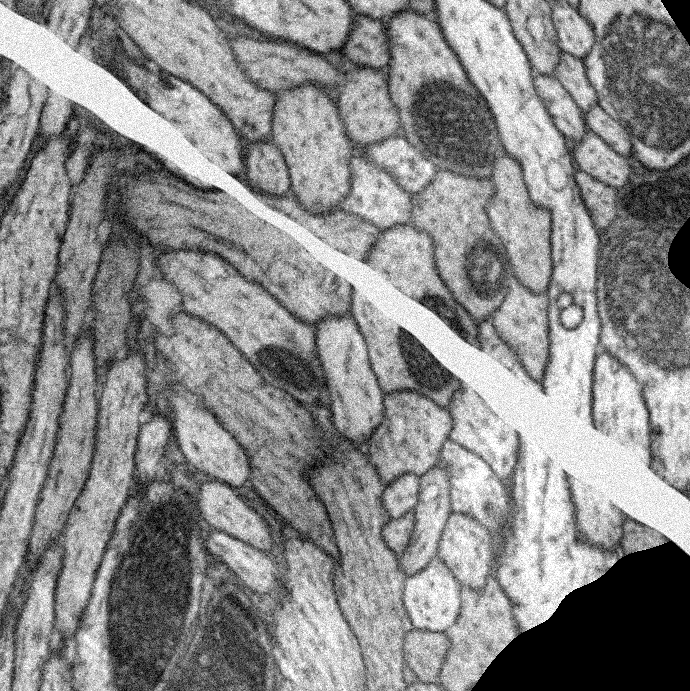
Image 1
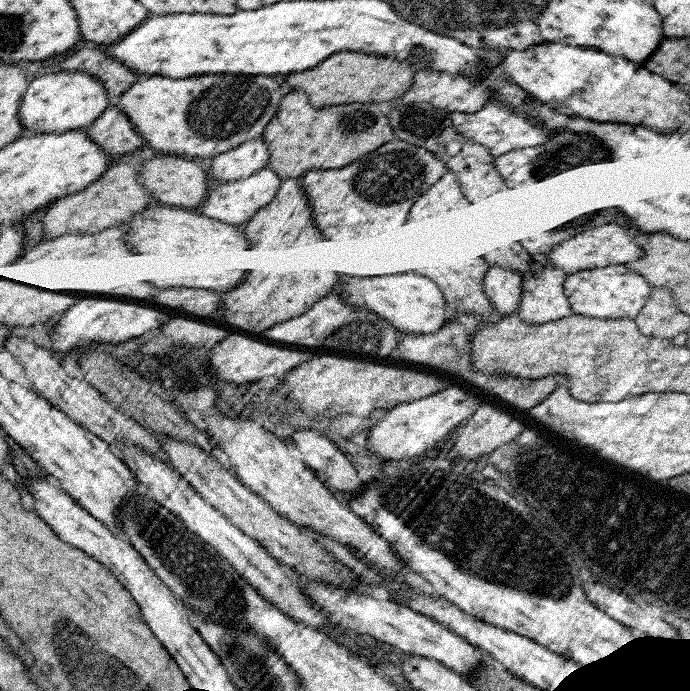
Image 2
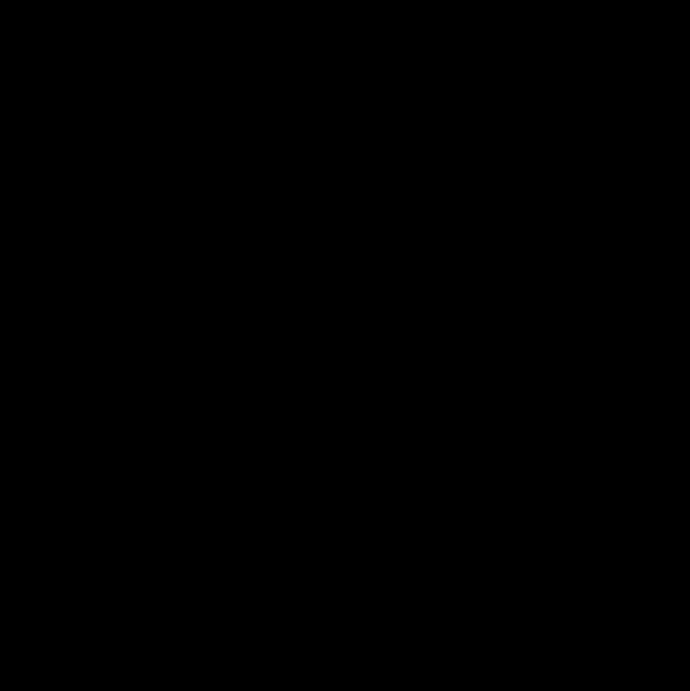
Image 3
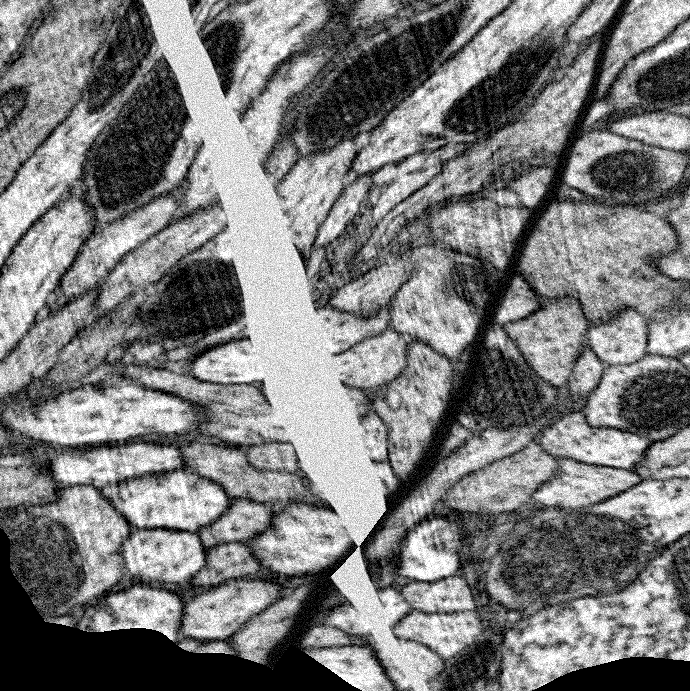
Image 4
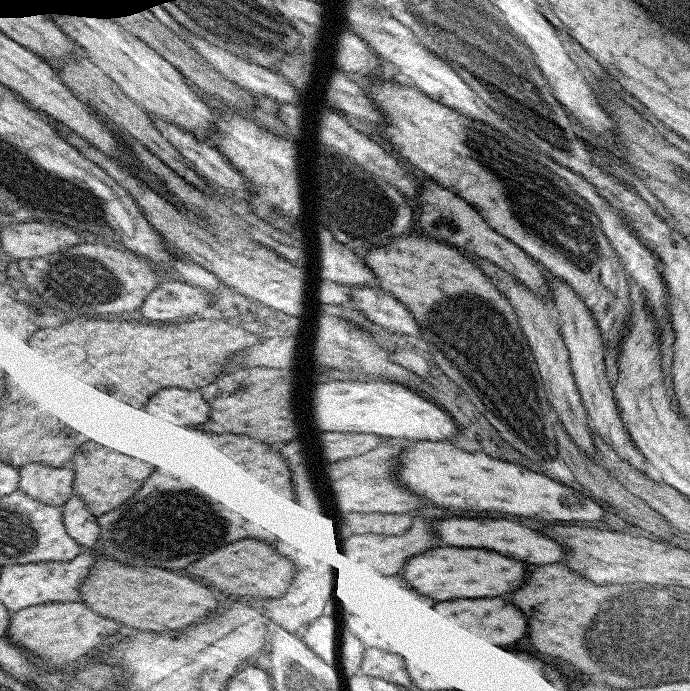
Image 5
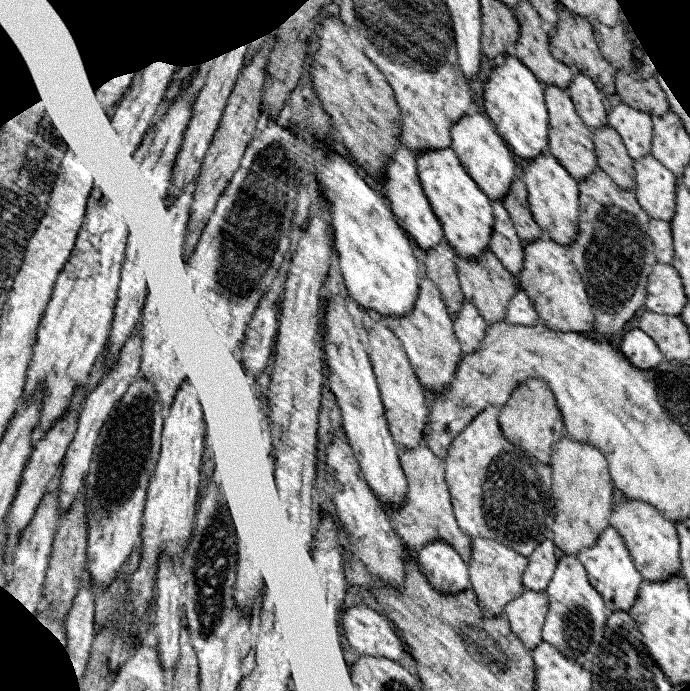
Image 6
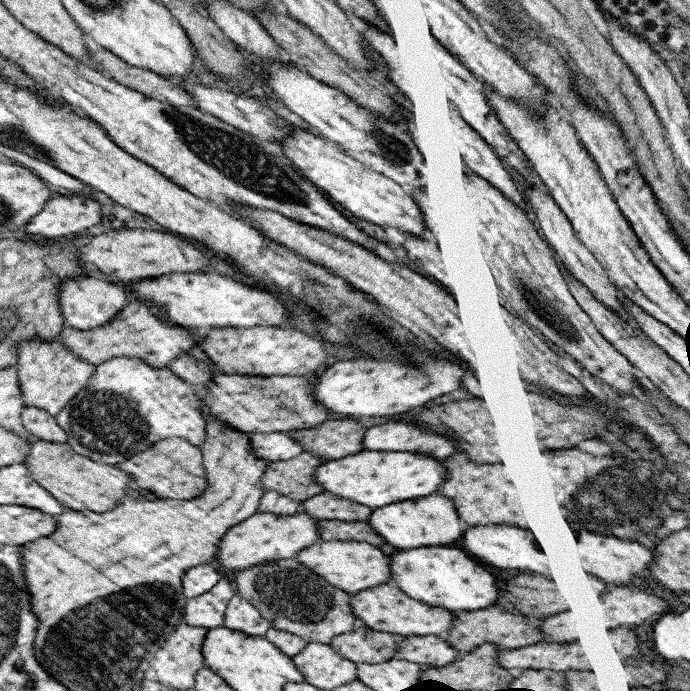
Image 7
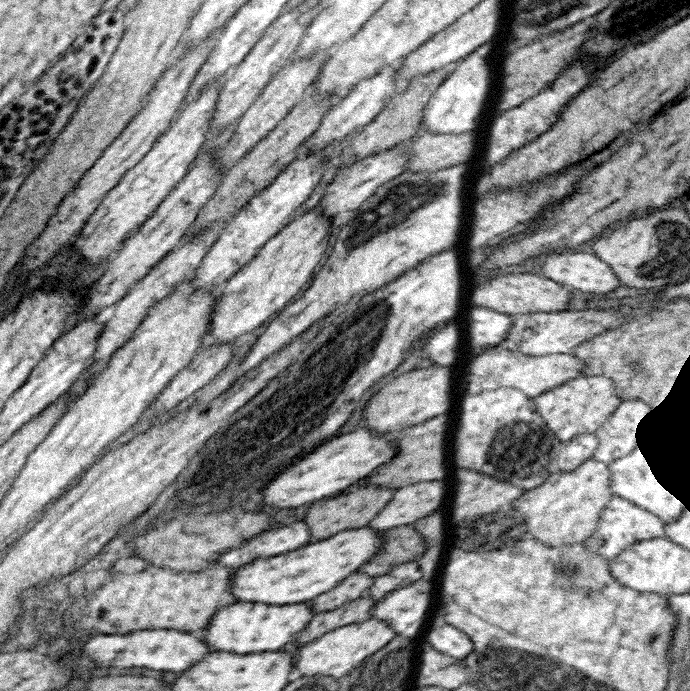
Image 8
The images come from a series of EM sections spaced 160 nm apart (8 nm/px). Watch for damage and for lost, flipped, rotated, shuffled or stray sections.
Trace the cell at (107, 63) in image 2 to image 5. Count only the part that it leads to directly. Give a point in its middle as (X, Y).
(392, 668)

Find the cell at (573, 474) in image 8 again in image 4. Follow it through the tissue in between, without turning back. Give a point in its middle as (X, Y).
(500, 488)

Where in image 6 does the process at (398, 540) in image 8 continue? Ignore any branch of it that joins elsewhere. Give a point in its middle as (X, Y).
(485, 282)

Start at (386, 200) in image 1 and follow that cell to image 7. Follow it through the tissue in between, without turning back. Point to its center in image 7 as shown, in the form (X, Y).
(272, 447)

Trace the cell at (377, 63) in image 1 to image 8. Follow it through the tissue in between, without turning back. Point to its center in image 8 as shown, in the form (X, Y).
(356, 586)

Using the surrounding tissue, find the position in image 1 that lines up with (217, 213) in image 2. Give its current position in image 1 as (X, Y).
(364, 181)

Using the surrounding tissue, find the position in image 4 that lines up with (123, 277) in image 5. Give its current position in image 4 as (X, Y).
(608, 166)

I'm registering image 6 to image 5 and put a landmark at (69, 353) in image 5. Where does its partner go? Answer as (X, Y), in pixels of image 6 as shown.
(449, 674)

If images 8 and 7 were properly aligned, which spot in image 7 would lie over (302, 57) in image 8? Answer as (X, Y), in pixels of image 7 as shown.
(325, 12)

